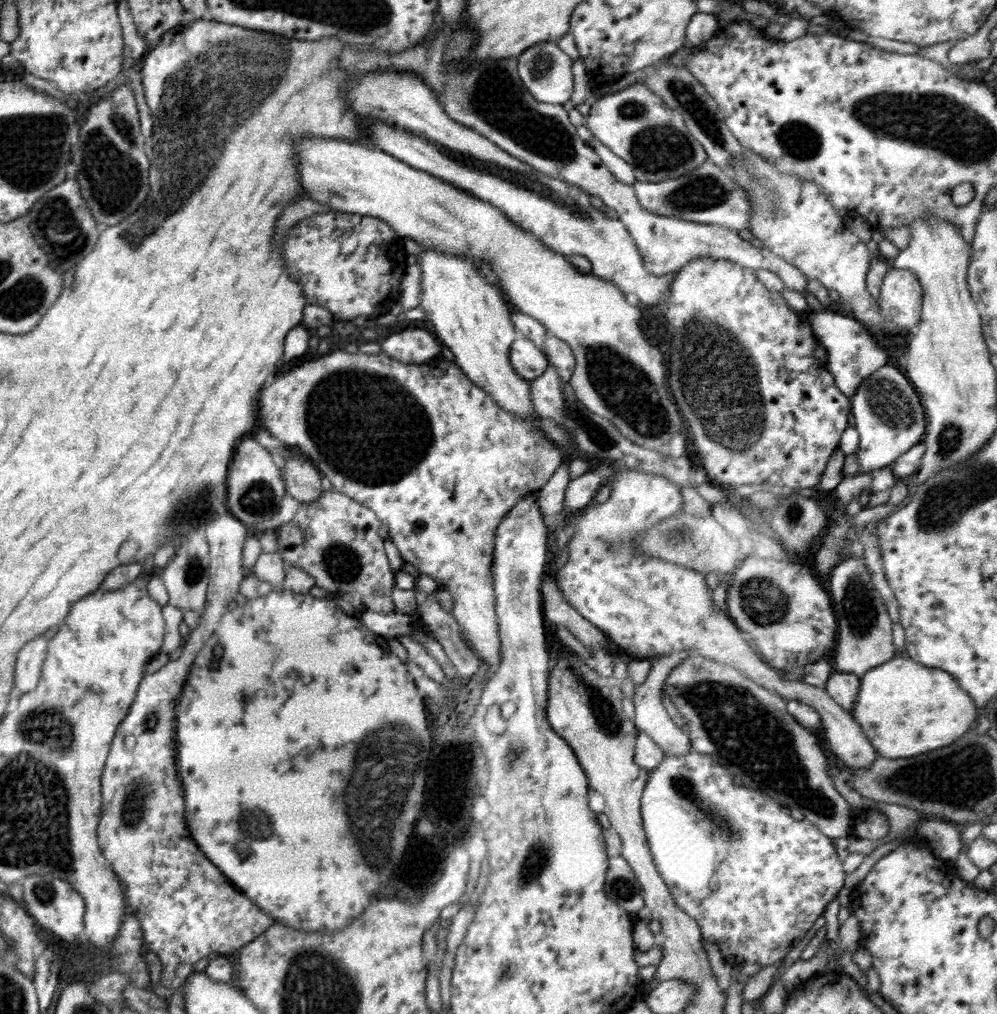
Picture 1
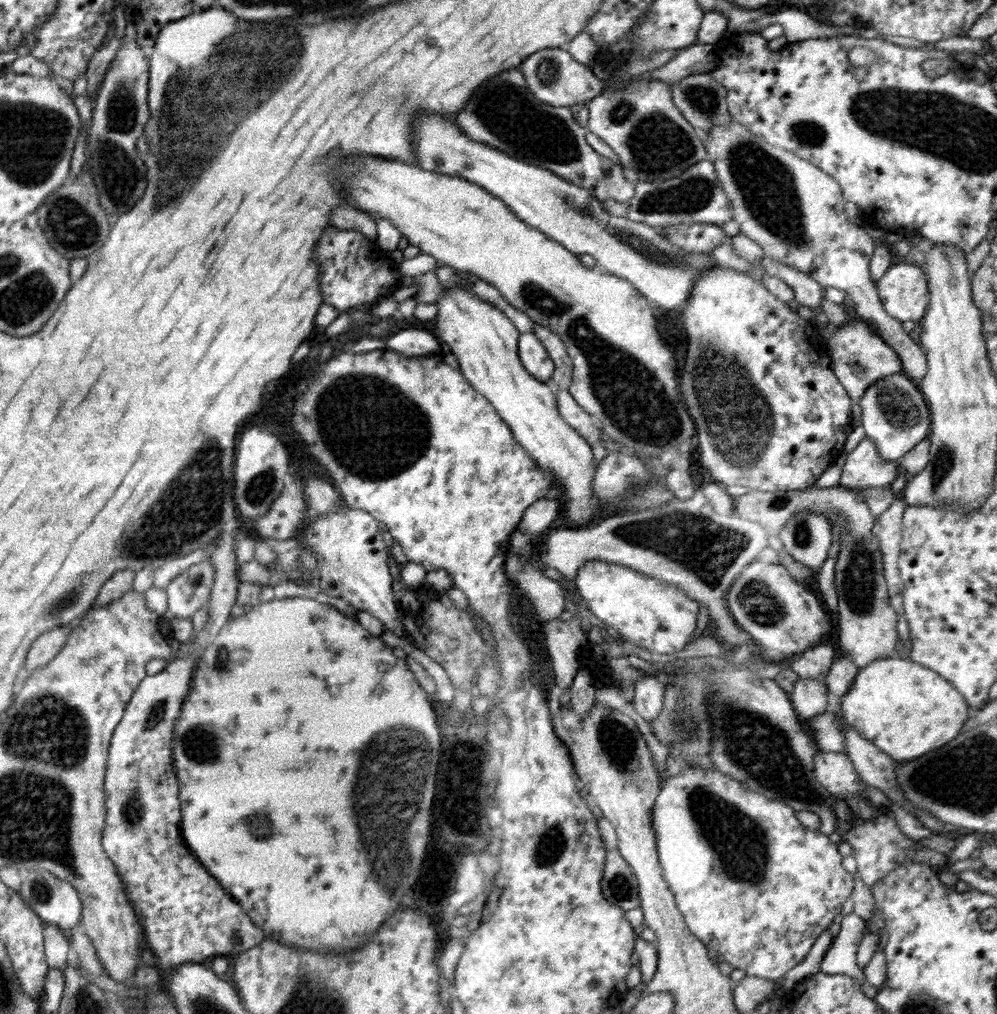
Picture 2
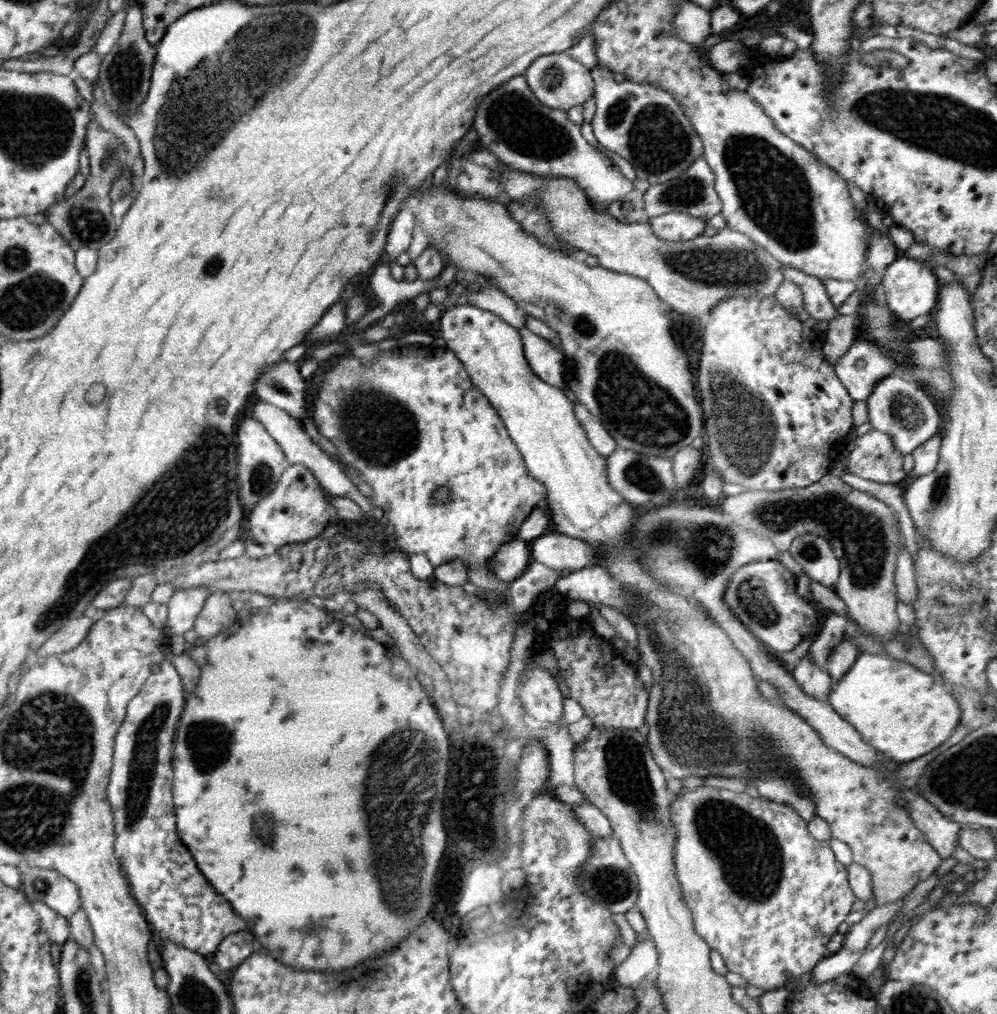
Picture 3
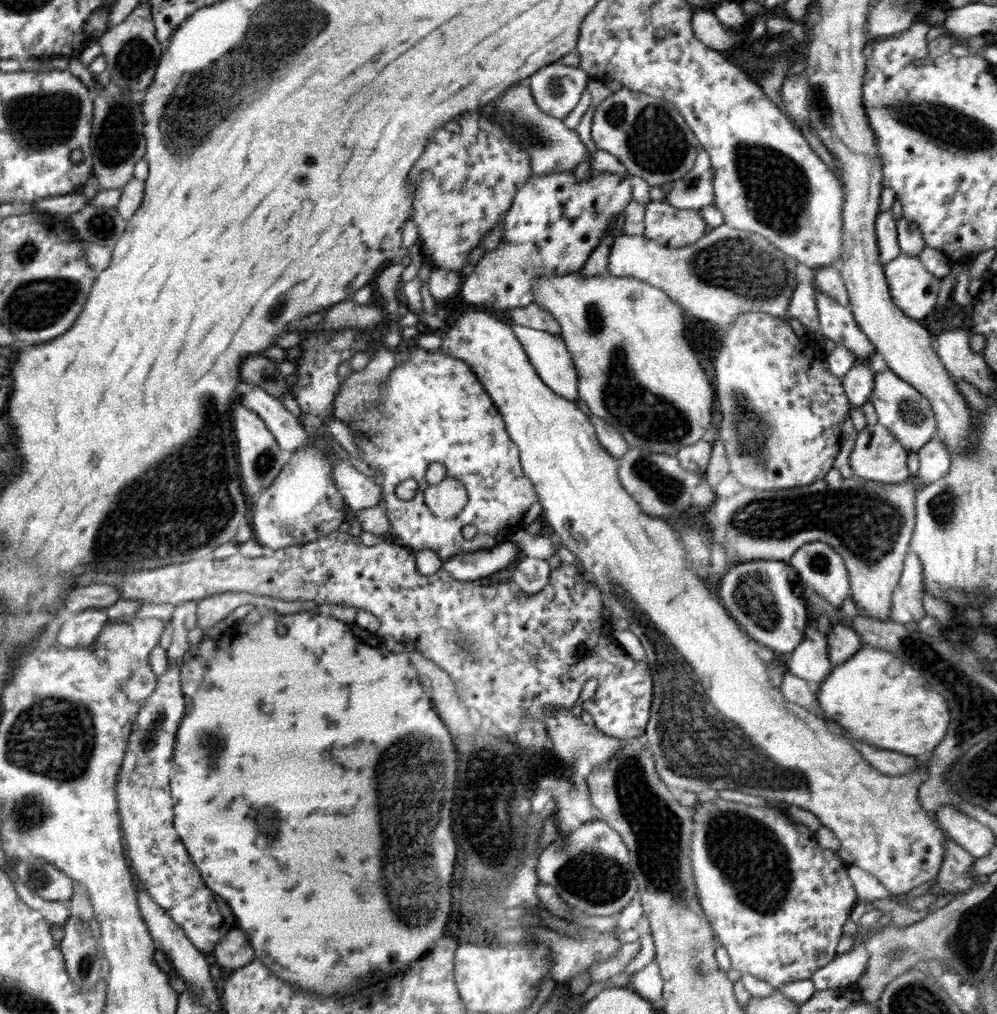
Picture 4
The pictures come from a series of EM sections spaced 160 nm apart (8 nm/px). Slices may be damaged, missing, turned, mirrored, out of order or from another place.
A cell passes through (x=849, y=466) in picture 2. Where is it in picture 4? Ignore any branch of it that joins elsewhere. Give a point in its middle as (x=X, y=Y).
(x=877, y=455)

